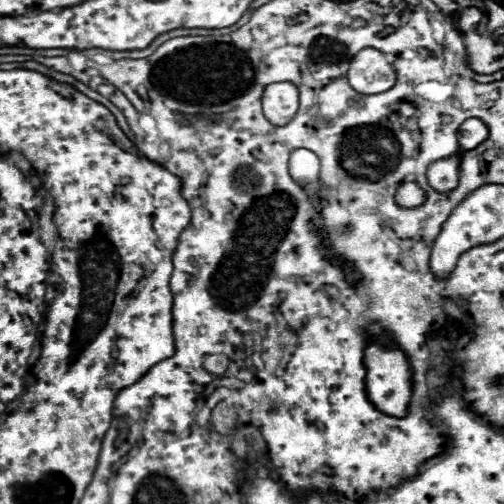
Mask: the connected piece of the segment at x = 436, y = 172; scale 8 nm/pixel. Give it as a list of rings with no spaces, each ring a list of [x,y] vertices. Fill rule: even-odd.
[[[461,155],[437,160],[427,170],[429,185],[438,192],[449,192],[459,182],[459,164]]]

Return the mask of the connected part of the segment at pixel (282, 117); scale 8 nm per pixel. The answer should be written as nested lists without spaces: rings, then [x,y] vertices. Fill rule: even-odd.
[[[291,82],[271,84],[263,92],[263,114],[273,126],[285,126],[297,112],[299,94]]]

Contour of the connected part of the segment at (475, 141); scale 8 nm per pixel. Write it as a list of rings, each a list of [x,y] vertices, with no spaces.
[[[469,118],[459,126],[457,136],[459,136],[461,150],[471,150],[477,148],[489,136],[489,130],[479,118]]]

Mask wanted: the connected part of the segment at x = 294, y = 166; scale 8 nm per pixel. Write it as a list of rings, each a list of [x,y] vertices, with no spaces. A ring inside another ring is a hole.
[[[295,150],[289,160],[289,174],[291,178],[309,192],[313,200],[321,198],[321,176],[319,176],[319,158],[311,150]]]

